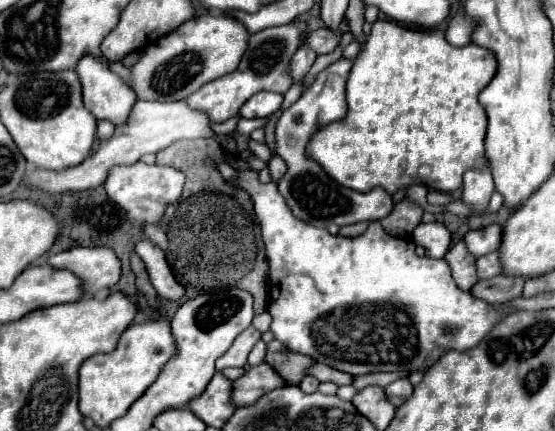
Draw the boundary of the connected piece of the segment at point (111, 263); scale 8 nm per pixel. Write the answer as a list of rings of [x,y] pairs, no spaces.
[[[74,247],[52,255],[48,263],[82,277],[90,295],[114,287],[122,275],[122,263],[110,247]]]

